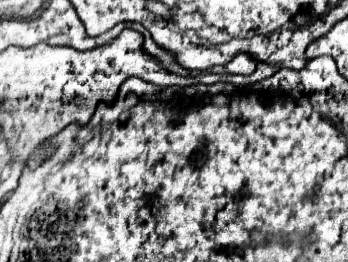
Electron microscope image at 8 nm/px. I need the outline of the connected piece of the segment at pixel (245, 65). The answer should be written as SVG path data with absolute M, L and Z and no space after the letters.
M238 54L238 56L234 56L228 64L224 64L224 66L214 66L214 68L210 68L210 70L206 70L206 74L244 74L244 76L248 76L248 74L252 74L254 72L254 68L256 68L256 60L250 56L250 54Z

